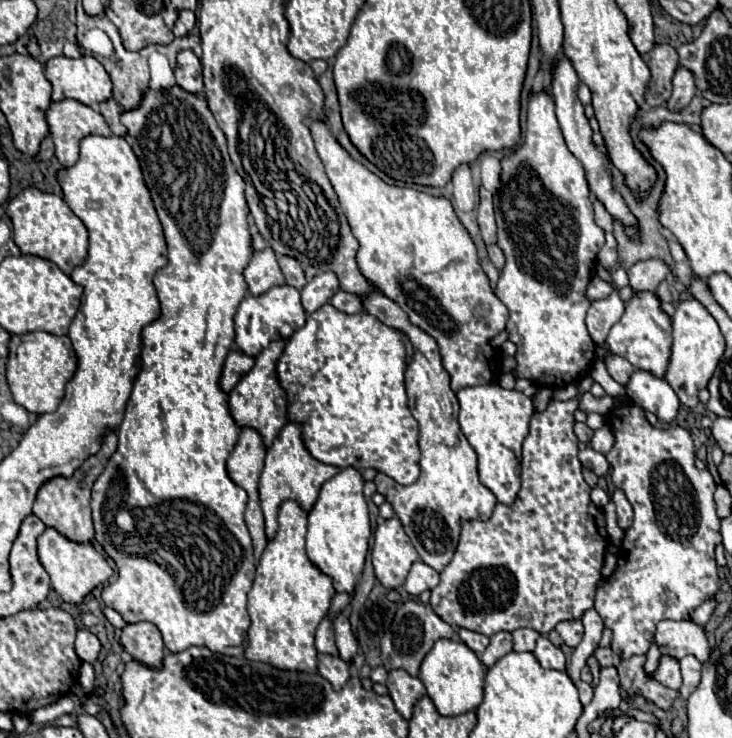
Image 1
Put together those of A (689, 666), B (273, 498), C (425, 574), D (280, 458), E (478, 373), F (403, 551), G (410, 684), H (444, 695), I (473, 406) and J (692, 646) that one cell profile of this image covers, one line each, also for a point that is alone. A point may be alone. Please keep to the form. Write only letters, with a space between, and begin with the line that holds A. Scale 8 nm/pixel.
A
B D
C
E
F
G
H
I
J

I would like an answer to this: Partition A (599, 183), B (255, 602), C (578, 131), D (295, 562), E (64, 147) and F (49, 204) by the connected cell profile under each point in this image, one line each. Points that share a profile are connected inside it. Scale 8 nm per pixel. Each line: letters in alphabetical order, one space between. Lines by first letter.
A C
B D
E
F

